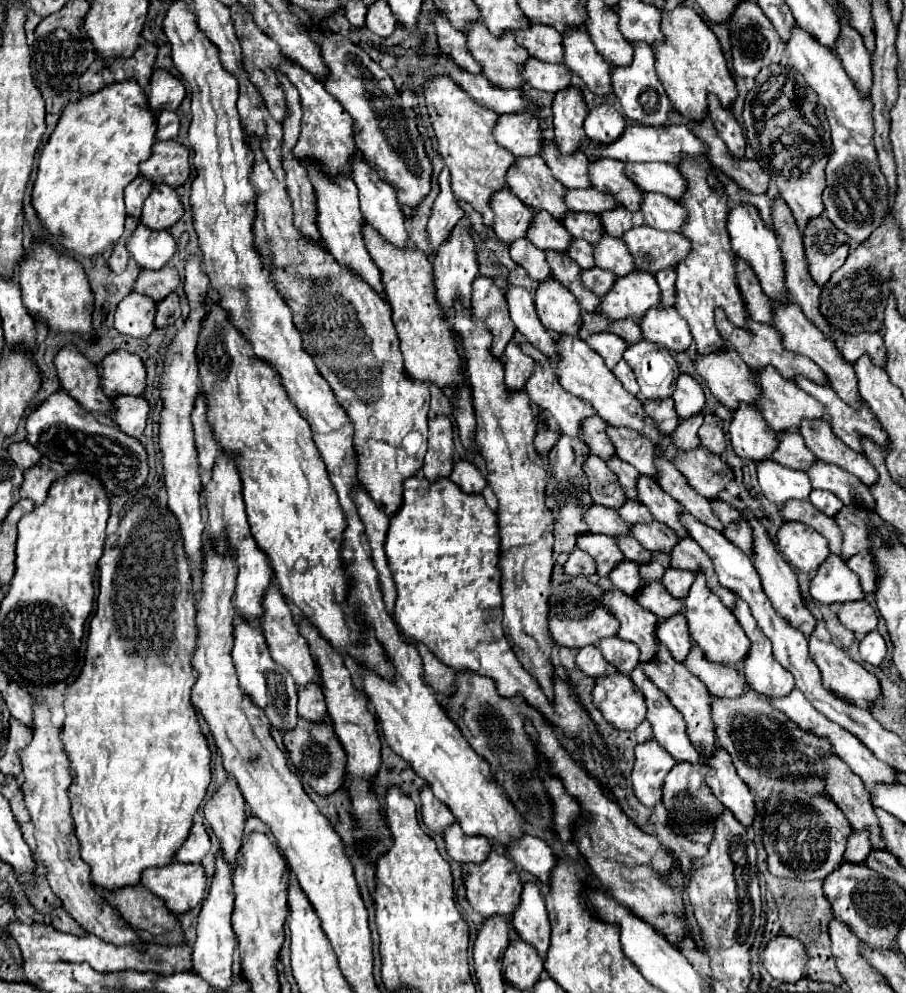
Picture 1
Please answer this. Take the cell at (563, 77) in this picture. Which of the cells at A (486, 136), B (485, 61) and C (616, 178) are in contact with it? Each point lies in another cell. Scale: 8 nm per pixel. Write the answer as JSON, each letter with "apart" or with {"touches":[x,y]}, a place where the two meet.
{"A":"apart","B":{"touches":[520,71]},"C":"apart"}

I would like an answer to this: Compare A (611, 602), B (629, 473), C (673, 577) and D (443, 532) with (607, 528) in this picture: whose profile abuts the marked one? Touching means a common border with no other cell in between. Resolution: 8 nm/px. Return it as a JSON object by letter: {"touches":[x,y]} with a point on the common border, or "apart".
{"A":"apart","B":"apart","C":"apart","D":"apart"}

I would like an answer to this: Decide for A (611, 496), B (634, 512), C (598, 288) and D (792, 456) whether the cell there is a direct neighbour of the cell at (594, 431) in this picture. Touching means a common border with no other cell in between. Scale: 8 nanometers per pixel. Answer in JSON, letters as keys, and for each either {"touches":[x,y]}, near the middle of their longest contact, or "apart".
{"A":{"touches":[597,455]},"B":"apart","C":"apart","D":"apart"}

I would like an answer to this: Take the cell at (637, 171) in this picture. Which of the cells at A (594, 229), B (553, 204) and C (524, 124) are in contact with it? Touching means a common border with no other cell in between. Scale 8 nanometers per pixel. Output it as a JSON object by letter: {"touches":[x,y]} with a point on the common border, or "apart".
{"A":"apart","B":"apart","C":"apart"}

